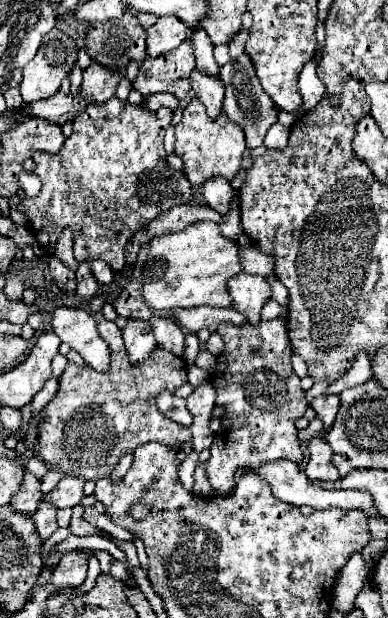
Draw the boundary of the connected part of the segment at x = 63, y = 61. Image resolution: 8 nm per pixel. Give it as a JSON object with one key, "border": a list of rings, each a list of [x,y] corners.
{"border":[[[52,29],[44,37],[36,57],[22,69],[20,93],[24,103],[52,97],[76,59],[78,47],[74,39],[60,29]]]}

